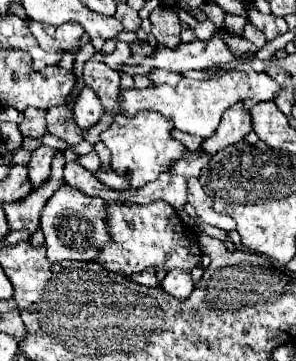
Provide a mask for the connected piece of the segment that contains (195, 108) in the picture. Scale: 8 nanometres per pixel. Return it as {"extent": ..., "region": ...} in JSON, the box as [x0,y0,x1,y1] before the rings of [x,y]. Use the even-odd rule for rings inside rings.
{"extent":[120,63,278,137],"region":[[[240,63],[236,69],[226,71],[222,77],[216,79],[204,79],[204,81],[194,81],[194,79],[180,79],[176,87],[170,85],[158,85],[158,87],[148,87],[148,89],[130,89],[122,91],[120,97],[120,113],[126,117],[132,117],[144,109],[158,111],[164,117],[172,119],[176,129],[198,135],[198,137],[212,137],[216,133],[216,127],[220,123],[222,113],[232,107],[234,103],[244,101],[246,109],[252,109],[260,101],[270,101],[278,93],[276,81],[266,75],[266,73],[256,73],[250,63]]]}

